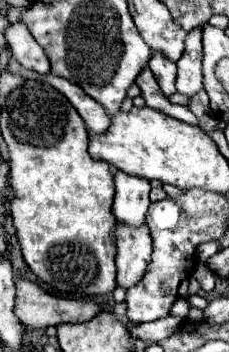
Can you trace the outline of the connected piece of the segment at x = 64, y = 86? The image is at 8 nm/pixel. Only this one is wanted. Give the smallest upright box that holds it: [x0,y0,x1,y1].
[43,73,111,135]

